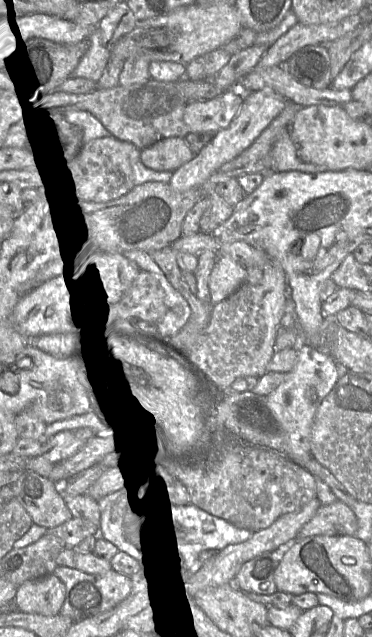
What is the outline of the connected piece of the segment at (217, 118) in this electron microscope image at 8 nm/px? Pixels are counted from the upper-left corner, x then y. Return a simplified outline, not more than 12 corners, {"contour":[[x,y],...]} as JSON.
{"contour":[[243,93],[188,103],[189,132],[215,134],[238,114]]}

